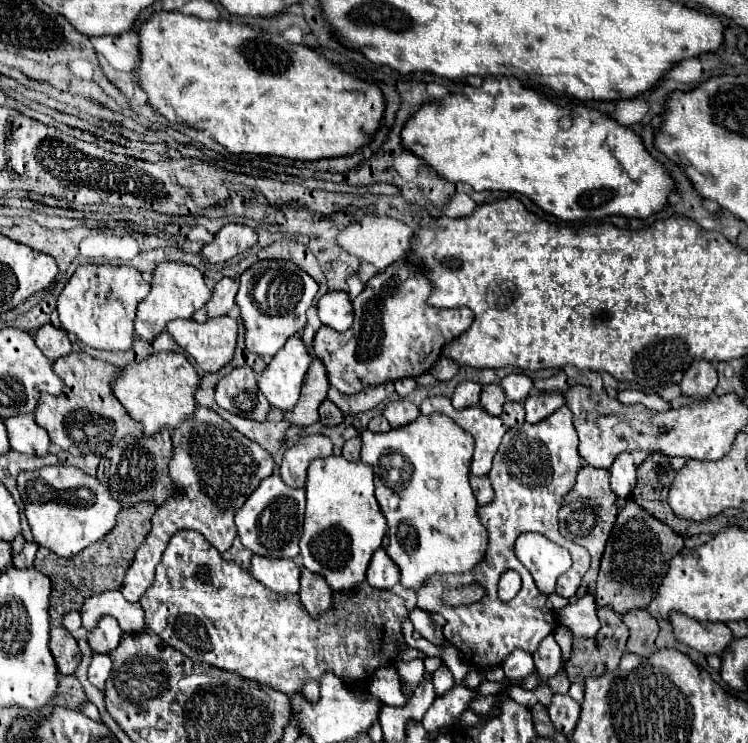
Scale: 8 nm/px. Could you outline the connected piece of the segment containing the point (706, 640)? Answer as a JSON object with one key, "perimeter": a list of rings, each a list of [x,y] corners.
{"perimeter":[[[676,610],[670,612],[668,622],[672,624],[674,636],[682,644],[686,644],[702,654],[718,654],[720,656],[724,652],[726,644],[730,644],[730,640],[732,640],[730,628],[722,622],[698,622]]]}

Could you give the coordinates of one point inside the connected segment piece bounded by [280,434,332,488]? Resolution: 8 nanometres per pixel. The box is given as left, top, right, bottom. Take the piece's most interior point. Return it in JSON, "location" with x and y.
{"location":[295,463]}

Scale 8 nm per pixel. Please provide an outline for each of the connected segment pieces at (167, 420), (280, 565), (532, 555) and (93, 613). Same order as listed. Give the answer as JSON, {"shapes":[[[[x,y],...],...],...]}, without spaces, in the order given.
{"shapes":[[[[156,352],[142,362],[132,362],[126,368],[122,368],[112,382],[114,396],[120,400],[120,404],[128,410],[128,414],[134,420],[142,422],[146,436],[158,432],[158,426],[172,430],[182,420],[186,420],[186,416],[190,416],[196,408],[192,396],[196,388],[198,374],[194,366],[188,362],[188,358],[178,352]]],[[[254,556],[250,572],[266,588],[278,594],[298,594],[300,590],[300,568],[294,560],[272,560],[264,556]]],[[[526,532],[516,538],[514,554],[528,568],[538,590],[544,596],[550,596],[554,592],[556,578],[572,564],[570,554],[564,548],[534,532]]],[[[120,590],[90,596],[84,600],[80,614],[86,630],[90,630],[94,622],[107,615],[116,618],[124,633],[136,634],[146,630],[144,611],[140,610],[140,604],[128,602]]]]}

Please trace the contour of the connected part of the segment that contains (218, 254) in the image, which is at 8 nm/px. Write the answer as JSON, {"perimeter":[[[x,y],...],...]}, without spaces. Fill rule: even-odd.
{"perimeter":[[[226,224],[210,244],[204,244],[200,254],[212,264],[222,264],[232,256],[252,248],[256,240],[258,240],[258,234],[254,228],[244,224]]]}

